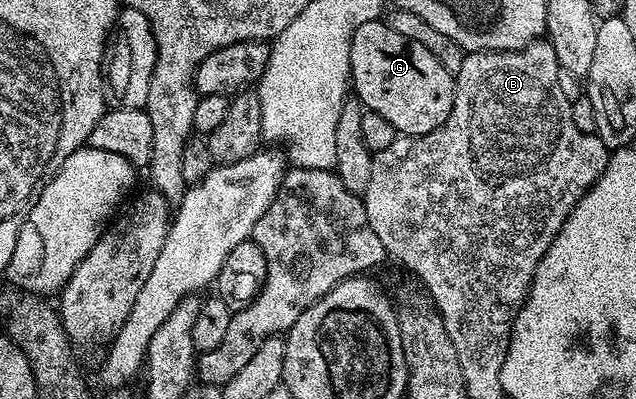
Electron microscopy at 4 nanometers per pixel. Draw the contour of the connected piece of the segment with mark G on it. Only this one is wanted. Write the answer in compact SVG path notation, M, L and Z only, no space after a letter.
M384 20L360 24L360 28L356 28L356 32L352 36L352 44L350 45L350 80L353 93L354 90L358 93L355 94L357 101L361 102L366 110L371 110L380 116L384 116L384 120L388 120L388 124L392 124L399 135L427 134L436 128L440 128L444 124L444 120L448 120L454 103L454 79L455 75L450 74L448 68L444 68L444 64L440 64L440 60L436 60L436 56L432 56L432 52L428 52L428 48L424 48L424 44L416 44L416 40L408 40L408 36L400 36L400 32L392 32L392 28L388 28L388 24Z

